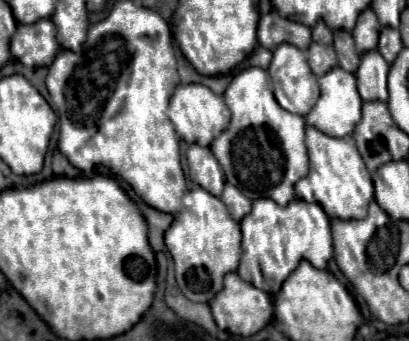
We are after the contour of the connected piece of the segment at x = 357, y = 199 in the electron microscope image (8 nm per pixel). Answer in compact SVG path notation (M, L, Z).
M306 126L306 148L312 166L310 174L296 182L294 186L296 196L320 204L330 218L340 218L340 220L364 218L368 212L368 202L374 198L374 188L370 172L368 168L364 168L364 160L360 160L352 136L334 138L316 130L314 126Z

